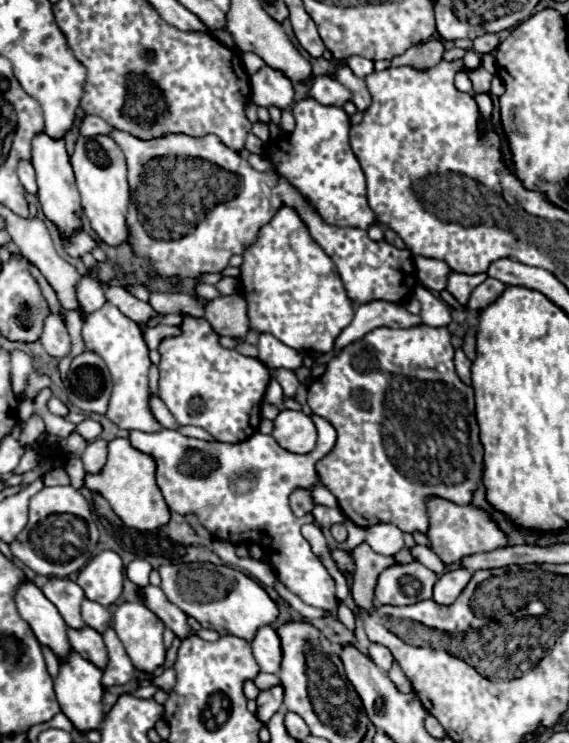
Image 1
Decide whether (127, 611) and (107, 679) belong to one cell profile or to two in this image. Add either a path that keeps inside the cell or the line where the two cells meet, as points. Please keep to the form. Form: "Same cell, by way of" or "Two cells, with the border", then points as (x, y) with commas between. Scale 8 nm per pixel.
Two cells, with the border (111, 627), (116, 631), (137, 673)

